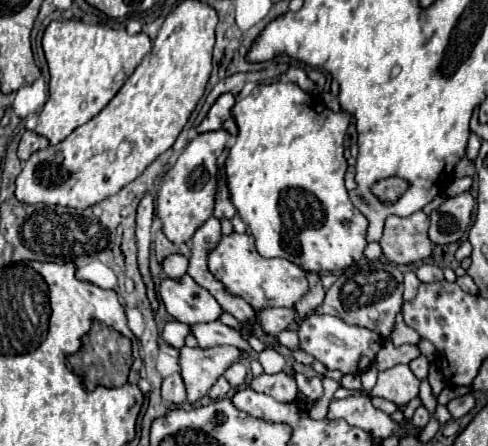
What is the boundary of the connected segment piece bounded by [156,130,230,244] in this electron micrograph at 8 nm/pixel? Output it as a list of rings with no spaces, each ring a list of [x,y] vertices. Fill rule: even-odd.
[[[226,130],[198,134],[180,154],[176,164],[166,172],[164,182],[158,190],[156,214],[164,224],[162,230],[166,238],[172,240],[174,244],[190,242],[194,232],[212,216],[214,192],[216,192],[216,160],[226,148],[228,138],[230,134]],[[188,176],[190,176],[190,188],[188,188]]]

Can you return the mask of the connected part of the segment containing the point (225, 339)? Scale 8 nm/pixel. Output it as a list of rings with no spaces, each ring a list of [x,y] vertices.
[[[218,320],[216,322],[200,322],[200,324],[190,326],[190,334],[198,340],[200,348],[212,348],[212,346],[220,346],[220,344],[232,344],[232,346],[240,348],[244,352],[244,358],[250,366],[252,376],[260,376],[263,373],[260,362],[254,358],[250,344],[246,340],[242,340],[242,336],[234,328],[228,328]]]

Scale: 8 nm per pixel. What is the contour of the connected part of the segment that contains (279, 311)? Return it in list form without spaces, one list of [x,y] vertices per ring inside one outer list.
[[[264,308],[264,310],[254,310],[254,314],[262,334],[268,336],[278,336],[296,318],[296,312],[292,308]]]

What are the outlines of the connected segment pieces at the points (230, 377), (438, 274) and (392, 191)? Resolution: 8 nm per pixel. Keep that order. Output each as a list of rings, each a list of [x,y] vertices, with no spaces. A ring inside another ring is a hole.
[[[234,362],[234,364],[226,370],[226,374],[224,374],[224,378],[230,382],[232,388],[242,386],[242,384],[246,382],[246,376],[248,376],[248,368],[246,368],[244,362]]]
[[[424,264],[416,270],[416,276],[420,278],[420,282],[440,282],[444,280],[444,272],[442,268],[434,266],[434,264]]]
[[[390,177],[376,183],[371,190],[382,202],[394,204],[404,190],[408,190],[408,182],[404,178]]]

